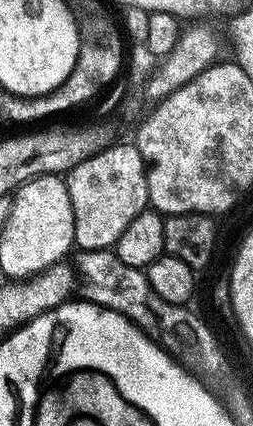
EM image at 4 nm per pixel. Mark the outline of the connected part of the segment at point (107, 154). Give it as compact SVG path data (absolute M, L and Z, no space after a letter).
M111 145L61 176L69 201L71 237L77 247L107 247L135 211L140 210L142 173L135 155L125 145Z

